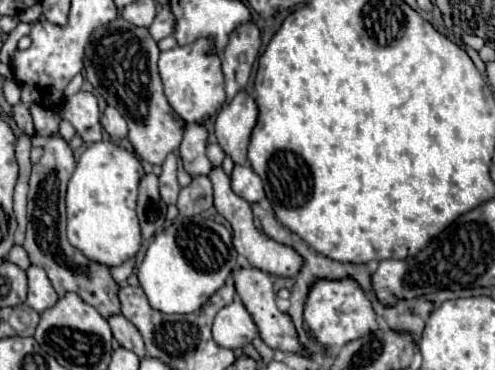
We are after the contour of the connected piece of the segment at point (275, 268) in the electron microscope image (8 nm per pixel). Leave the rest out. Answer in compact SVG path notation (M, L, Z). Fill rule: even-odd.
M212 166L206 176L212 180L212 186L214 186L214 208L216 208L216 212L222 214L230 222L230 226L232 226L232 232L234 232L234 248L236 248L238 256L246 258L250 266L260 268L264 272L294 278L298 274L300 266L302 266L302 258L296 254L296 250L290 248L290 246L278 244L278 242L270 240L266 234L262 234L262 232L256 230L256 226L252 222L250 204L244 198L240 198L238 194L232 192L230 178L224 174L224 170L220 166Z

